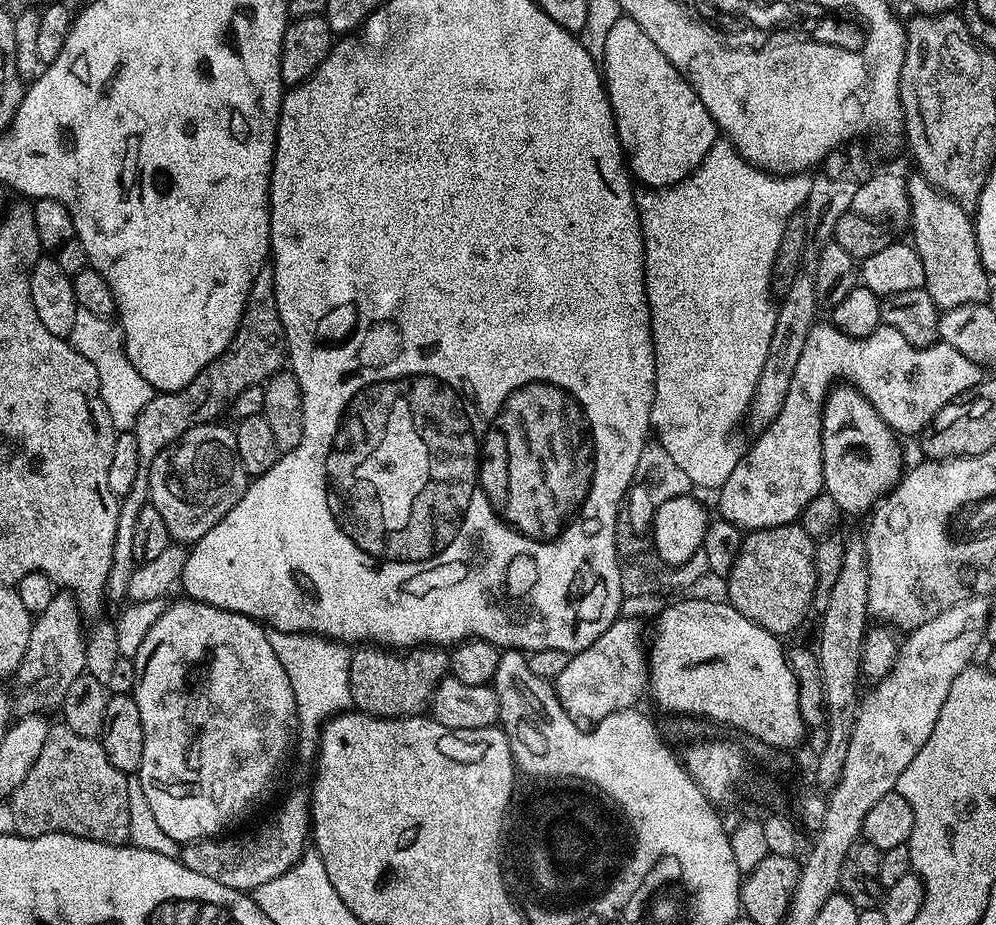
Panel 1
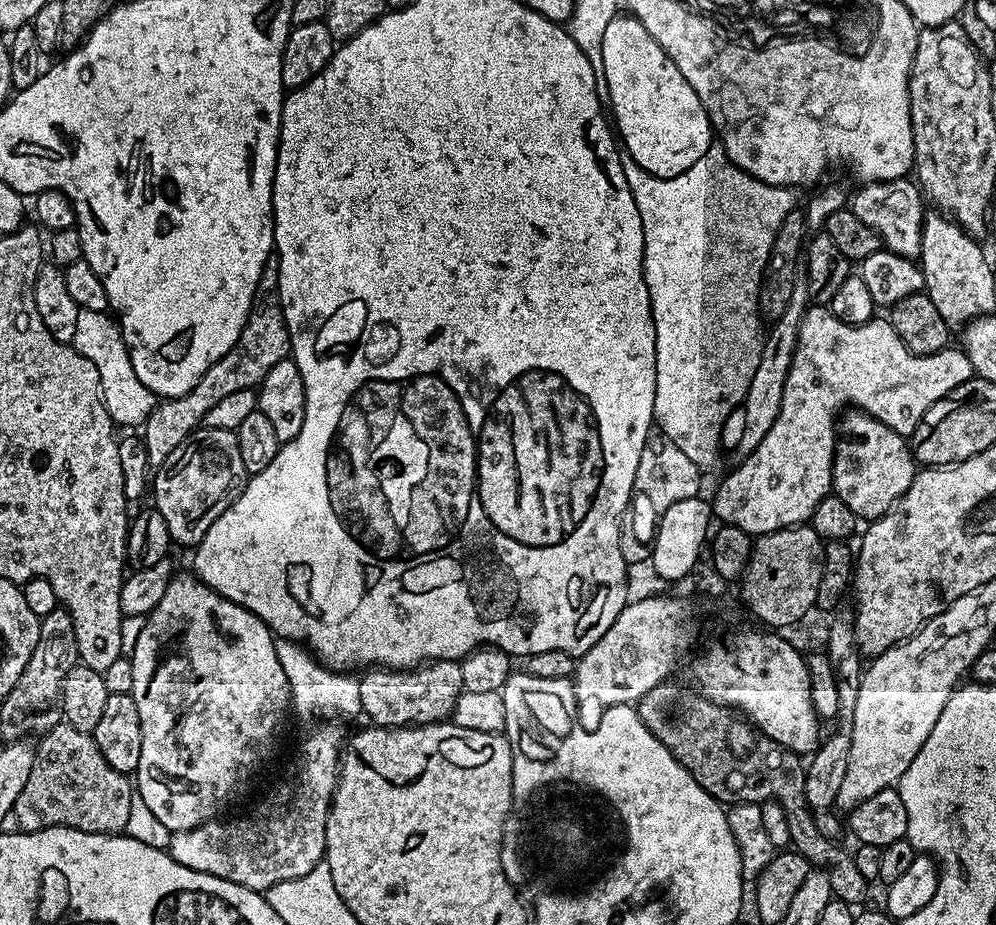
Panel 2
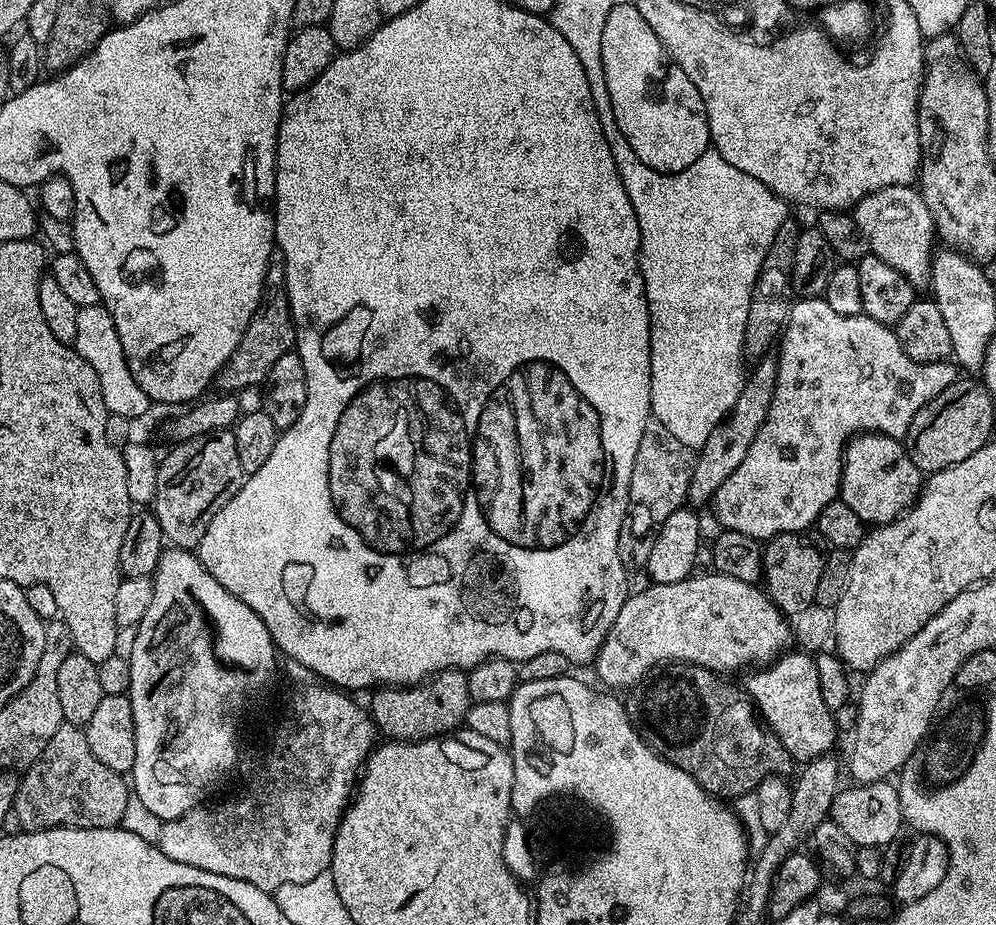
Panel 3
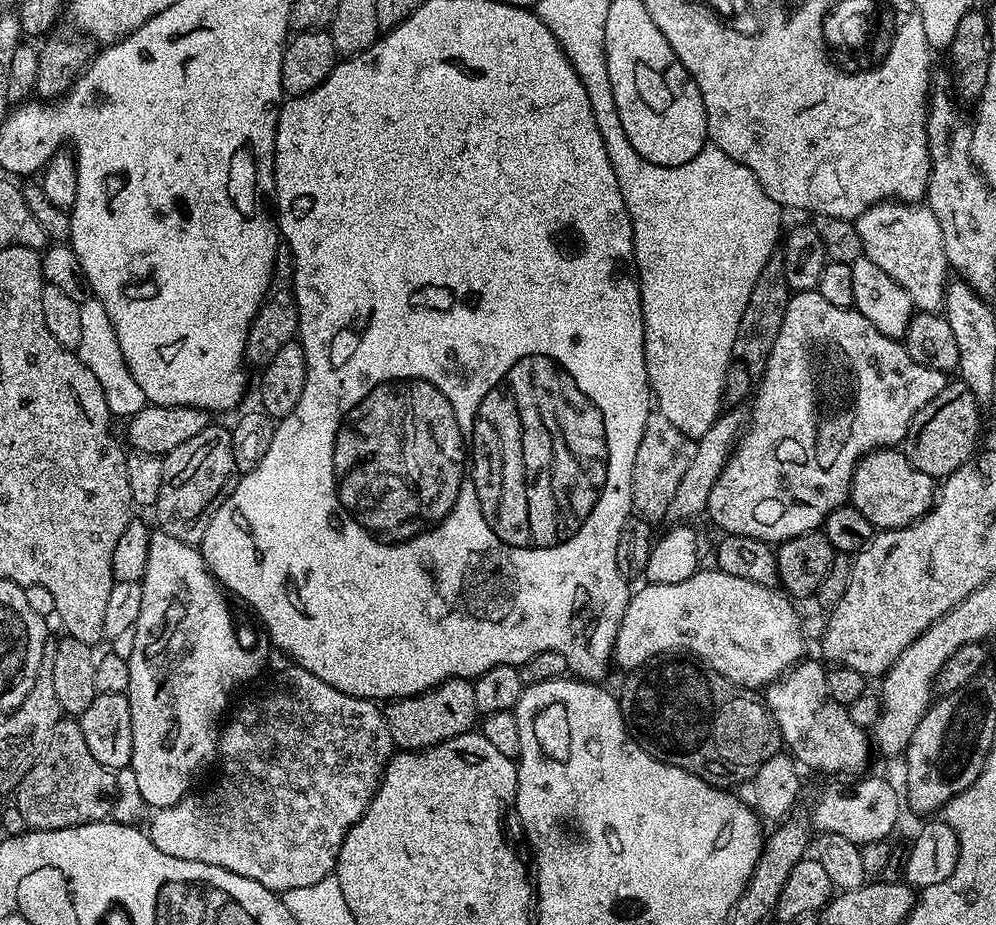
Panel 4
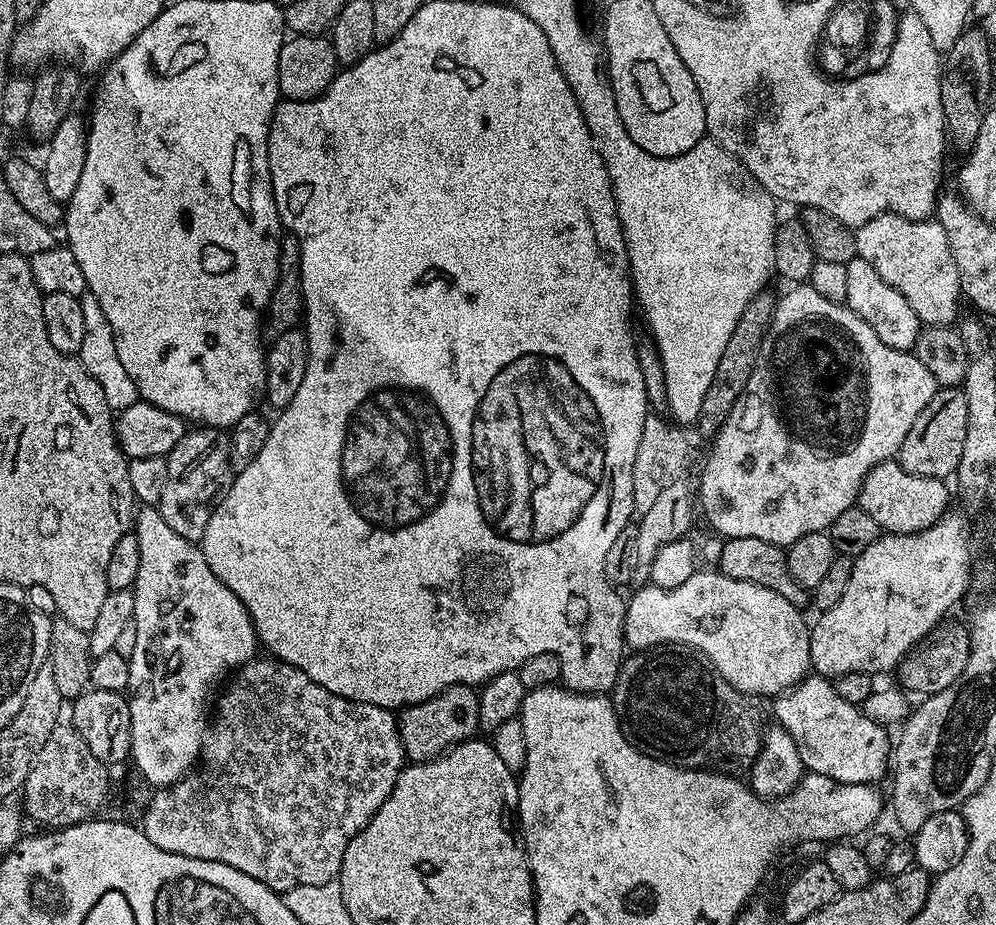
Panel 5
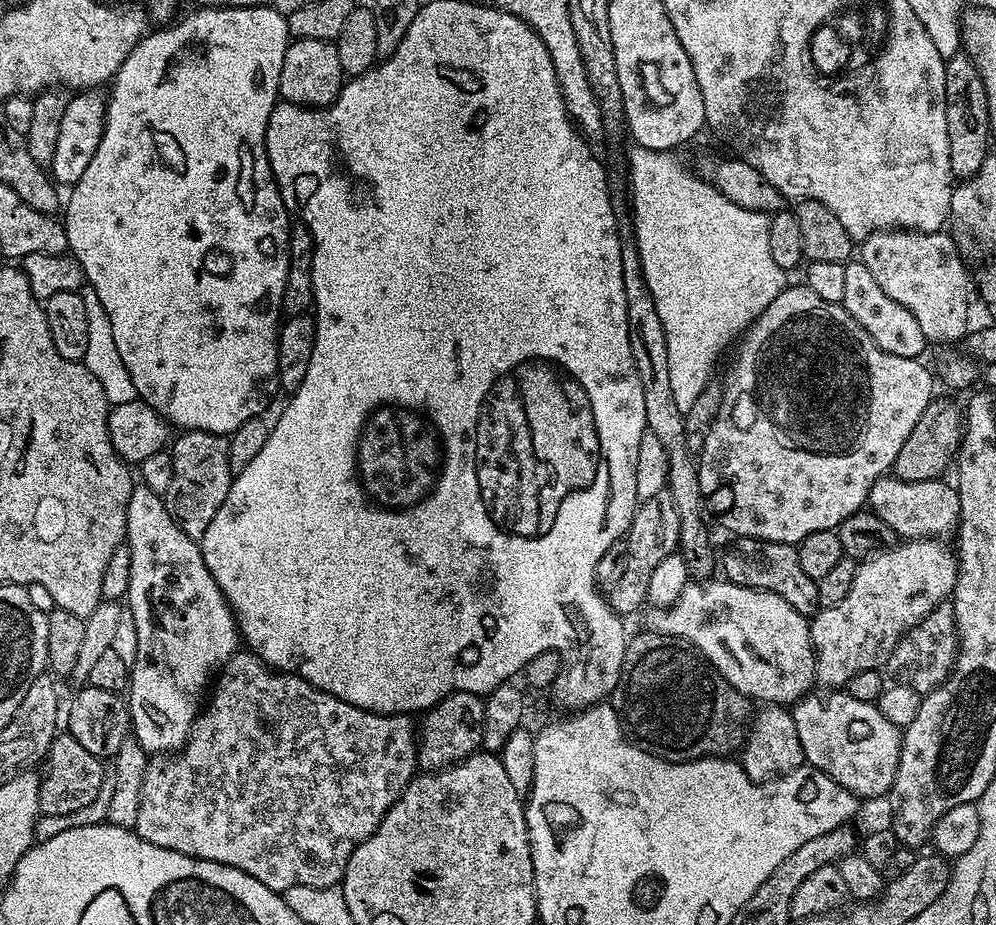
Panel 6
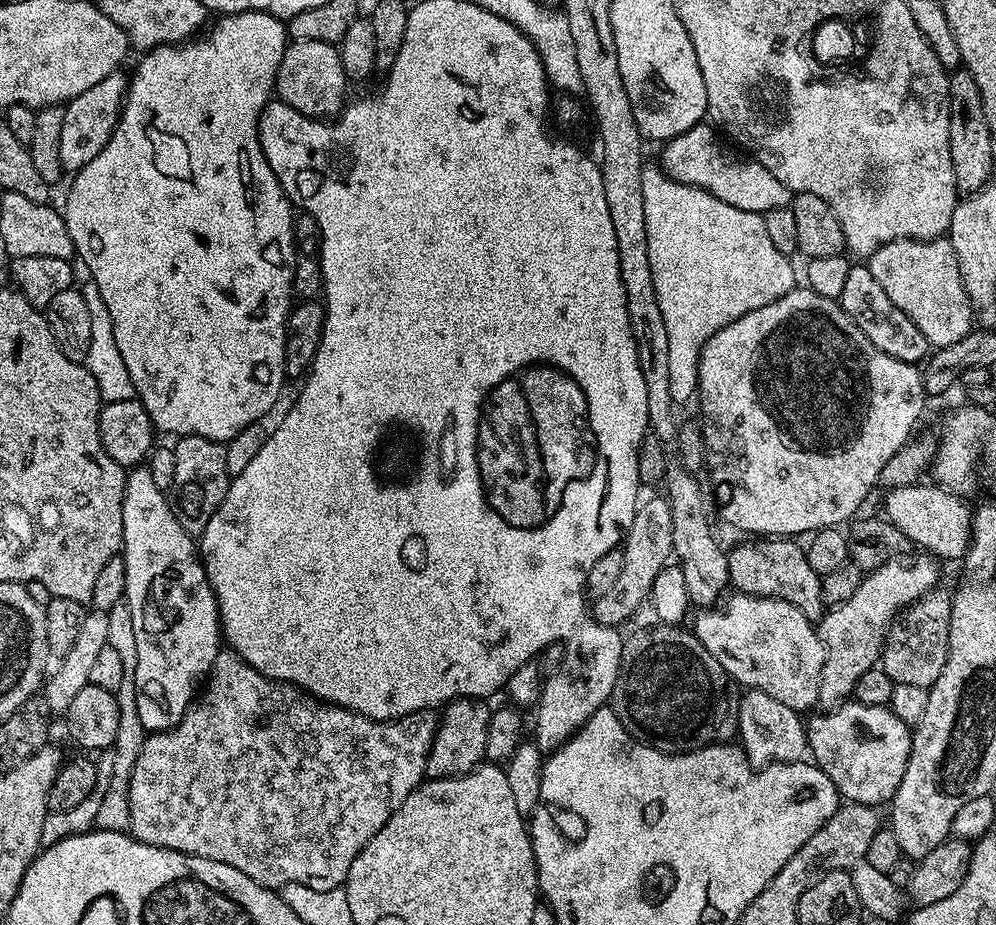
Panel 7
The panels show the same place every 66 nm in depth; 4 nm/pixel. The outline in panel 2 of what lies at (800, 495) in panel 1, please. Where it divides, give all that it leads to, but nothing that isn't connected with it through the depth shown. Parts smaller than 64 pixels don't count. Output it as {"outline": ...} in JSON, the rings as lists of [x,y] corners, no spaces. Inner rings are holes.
{"outline":[[[816,306],[809,307],[804,313],[794,358],[790,362],[790,374],[786,374],[786,390],[782,390],[782,406],[778,418],[774,418],[774,426],[770,426],[766,438],[762,438],[755,450],[743,457],[740,465],[721,482],[716,497],[711,497],[712,511],[721,525],[733,524],[755,538],[811,521],[814,506],[832,492],[838,417],[845,409],[851,406],[862,411],[890,426],[890,430],[899,436],[908,438],[918,426],[922,414],[926,414],[934,402],[962,386],[962,382],[973,379],[968,355],[959,347],[949,346],[932,356],[919,356],[904,345],[891,324],[879,324],[878,321],[873,318],[867,324],[843,324],[832,311]]]}

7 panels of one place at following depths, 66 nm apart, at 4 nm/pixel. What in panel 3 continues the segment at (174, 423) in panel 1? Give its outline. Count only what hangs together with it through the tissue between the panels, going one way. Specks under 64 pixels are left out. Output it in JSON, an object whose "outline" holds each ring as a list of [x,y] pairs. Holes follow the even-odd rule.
{"outline":[[[279,250],[270,254],[270,262],[264,279],[264,293],[256,313],[250,318],[246,330],[242,334],[242,342],[234,350],[234,354],[220,368],[220,374],[214,384],[221,393],[236,394],[239,388],[252,388],[263,385],[270,374],[270,366],[282,358],[282,354],[293,351],[296,342],[296,328],[292,325],[292,315],[288,305],[288,295],[284,289],[284,256]]]}

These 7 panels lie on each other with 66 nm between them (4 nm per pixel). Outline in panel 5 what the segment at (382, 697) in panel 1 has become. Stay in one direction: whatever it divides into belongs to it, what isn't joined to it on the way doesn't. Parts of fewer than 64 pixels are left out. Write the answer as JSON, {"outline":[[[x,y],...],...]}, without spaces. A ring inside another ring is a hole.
{"outline":[[[455,684],[430,698],[426,702],[409,704],[399,713],[400,737],[404,755],[409,761],[421,764],[435,760],[463,740],[471,740],[480,732],[478,722],[479,691],[467,684]]]}

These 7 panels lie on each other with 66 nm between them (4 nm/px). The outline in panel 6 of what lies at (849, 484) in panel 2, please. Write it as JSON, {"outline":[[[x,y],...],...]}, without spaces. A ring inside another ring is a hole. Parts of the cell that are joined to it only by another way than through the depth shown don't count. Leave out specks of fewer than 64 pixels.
{"outline":[[[885,474],[874,482],[868,495],[867,507],[875,516],[882,518],[882,522],[886,522],[886,526],[890,526],[890,530],[894,530],[897,537],[904,540],[944,538],[947,537],[947,532],[955,533],[960,527],[960,494],[949,481],[949,485],[946,481],[947,479],[941,478],[926,482],[905,482],[897,476]]]}

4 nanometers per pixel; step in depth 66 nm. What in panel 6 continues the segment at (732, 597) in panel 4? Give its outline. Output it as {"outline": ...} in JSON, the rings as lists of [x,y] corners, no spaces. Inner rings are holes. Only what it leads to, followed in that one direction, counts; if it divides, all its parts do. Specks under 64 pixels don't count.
{"outline":[[[723,578],[712,579],[689,582],[678,602],[669,608],[653,607],[647,627],[653,632],[677,636],[690,642],[720,671],[722,678],[726,678],[726,682],[747,696],[749,701],[764,700],[760,702],[768,706],[791,706],[809,695],[816,684],[816,651],[812,649],[809,617],[798,614],[798,610],[794,610],[786,598],[778,598],[778,594],[773,592],[738,586]]]}

